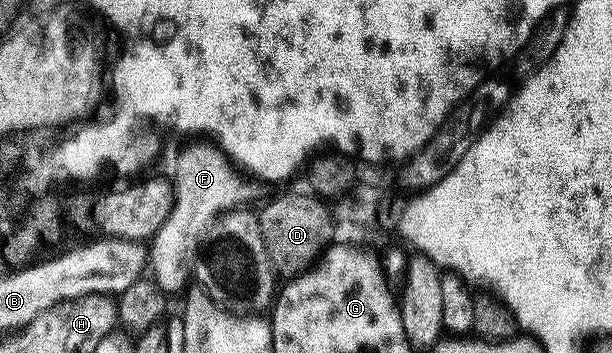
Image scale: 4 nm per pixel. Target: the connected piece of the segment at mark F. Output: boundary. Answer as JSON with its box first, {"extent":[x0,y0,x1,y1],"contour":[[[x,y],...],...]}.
{"extent":[148,142,267,294],"contour":[[[210,142],[191,144],[194,145],[184,149],[174,164],[174,208],[148,244],[149,271],[154,271],[153,281],[166,294],[178,292],[185,286],[186,280],[178,276],[178,268],[195,267],[203,247],[202,235],[209,233],[215,220],[227,212],[245,209],[253,200],[267,199],[267,185],[254,178],[243,178],[221,148]]]}

